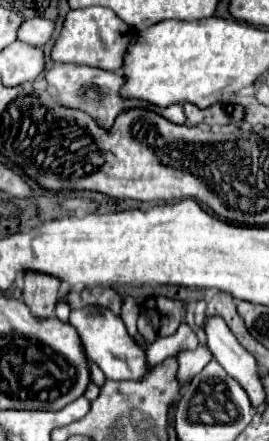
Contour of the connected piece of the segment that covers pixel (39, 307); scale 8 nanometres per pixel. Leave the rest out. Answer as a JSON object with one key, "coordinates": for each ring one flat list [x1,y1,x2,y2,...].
{"coordinates":[[24,272,24,302,38,318,54,316,60,284,54,276,42,272]]}

